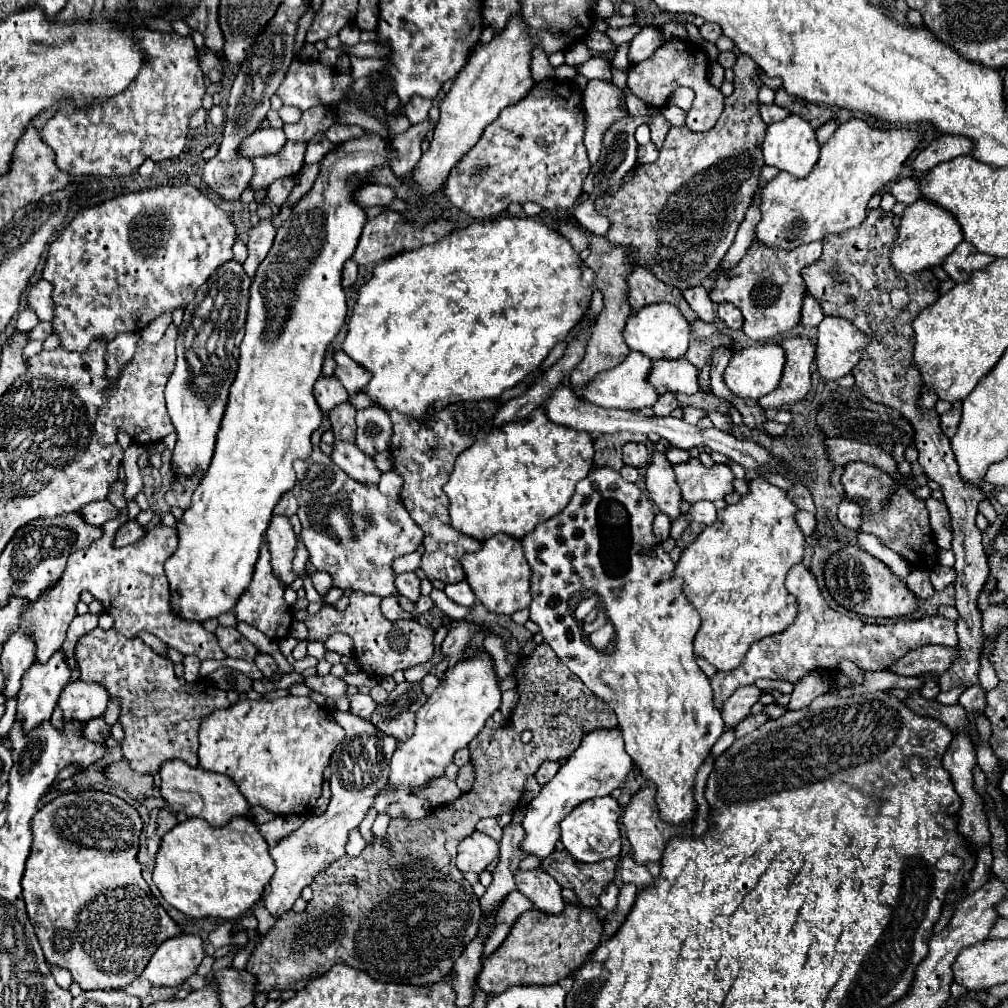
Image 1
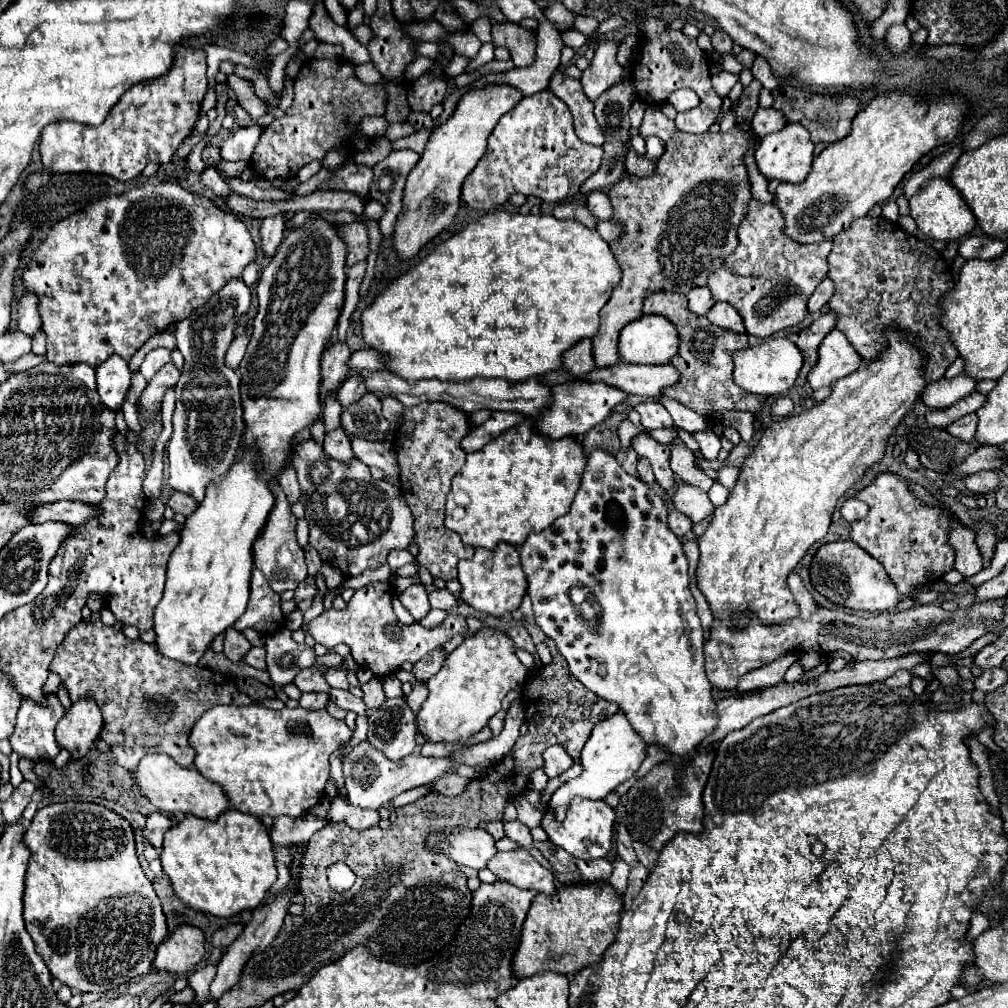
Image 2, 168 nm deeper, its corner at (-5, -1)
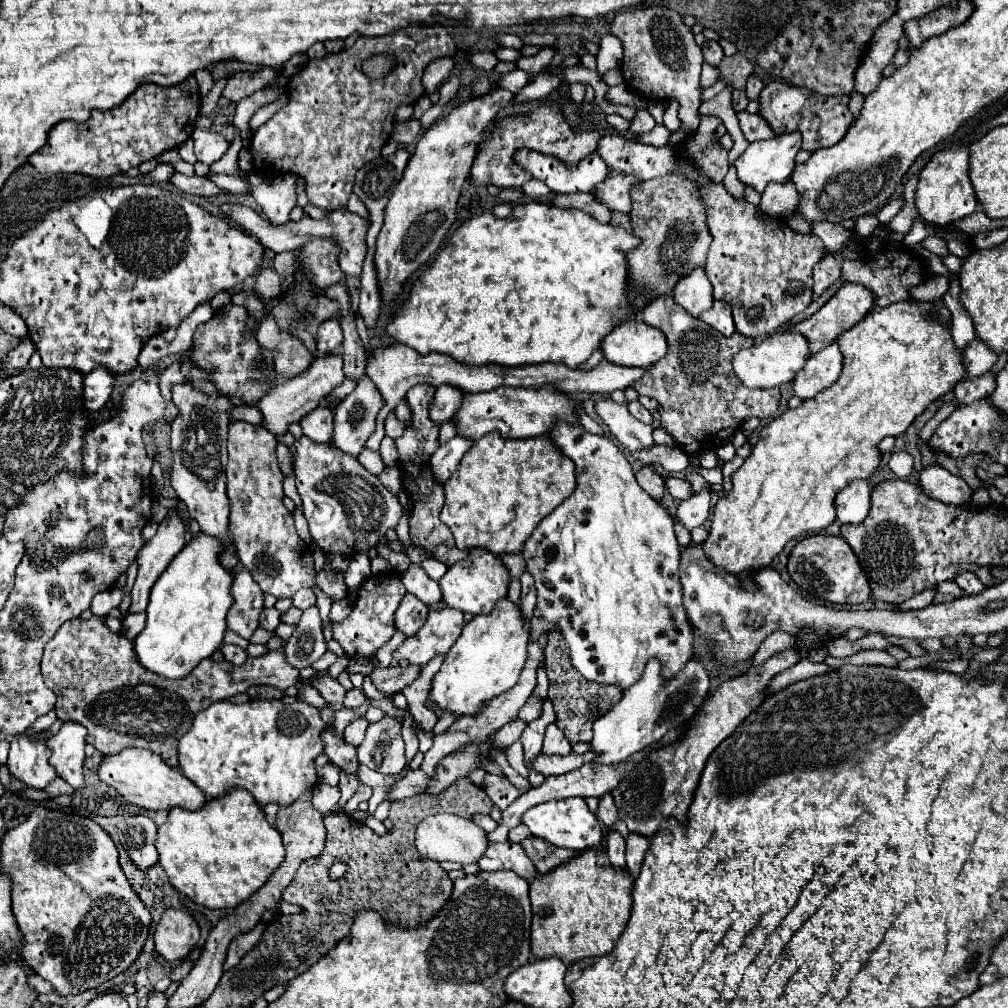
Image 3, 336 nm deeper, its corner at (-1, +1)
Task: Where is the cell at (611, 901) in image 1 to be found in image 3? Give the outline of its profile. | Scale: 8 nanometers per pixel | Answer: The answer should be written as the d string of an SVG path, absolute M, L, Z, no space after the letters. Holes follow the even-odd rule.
M611 830L607 834L607 856L613 868L625 866L625 840L617 830Z

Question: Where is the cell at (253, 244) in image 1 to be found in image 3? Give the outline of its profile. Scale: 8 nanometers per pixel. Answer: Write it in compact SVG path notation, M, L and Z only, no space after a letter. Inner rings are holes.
M257 172L249 176L249 182L253 186L253 198L261 206L263 216L271 224L283 224L289 222L289 212L297 204L295 198L295 174L277 176L271 184L265 184Z

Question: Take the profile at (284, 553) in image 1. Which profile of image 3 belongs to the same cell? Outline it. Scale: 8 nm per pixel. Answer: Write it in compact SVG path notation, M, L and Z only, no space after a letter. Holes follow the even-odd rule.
M233 422L229 426L229 464L225 470L231 502L229 532L239 560L253 574L261 590L275 598L291 598L299 588L319 586L333 600L339 600L347 594L343 574L321 572L317 576L313 572L313 556L295 532L293 514L283 506L283 474L277 466L275 446L275 436L263 426L249 422Z

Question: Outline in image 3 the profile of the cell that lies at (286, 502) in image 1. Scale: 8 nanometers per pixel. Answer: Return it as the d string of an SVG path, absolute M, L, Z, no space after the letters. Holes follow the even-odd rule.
M277 444L277 458L279 458L279 468L283 472L283 476L291 476L293 474L293 456L291 450L283 444Z

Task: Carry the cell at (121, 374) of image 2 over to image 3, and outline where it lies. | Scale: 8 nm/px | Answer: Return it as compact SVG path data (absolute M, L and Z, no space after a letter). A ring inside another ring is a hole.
M97 366L95 370L91 370L91 374L85 376L85 408L89 412L97 412L107 404L113 392L113 382L113 374L111 370L107 370L107 366Z

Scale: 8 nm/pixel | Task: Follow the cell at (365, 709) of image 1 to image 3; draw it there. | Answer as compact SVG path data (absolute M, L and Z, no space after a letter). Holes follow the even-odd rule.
M323 676L323 678L313 678L311 684L319 690L319 694L327 700L327 704L335 704L335 702L343 702L345 700L345 694L347 690L337 682L333 680L331 676Z

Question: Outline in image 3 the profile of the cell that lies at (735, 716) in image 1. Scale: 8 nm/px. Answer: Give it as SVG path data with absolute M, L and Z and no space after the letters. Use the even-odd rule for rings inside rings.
M775 632L775 634L771 634L771 636L759 646L759 650L757 650L755 658L753 658L753 666L759 666L759 664L765 662L767 658L773 658L775 654L779 654L779 652L783 652L783 650L793 648L793 644L795 644L795 636L791 636L791 634L785 634L785 632Z

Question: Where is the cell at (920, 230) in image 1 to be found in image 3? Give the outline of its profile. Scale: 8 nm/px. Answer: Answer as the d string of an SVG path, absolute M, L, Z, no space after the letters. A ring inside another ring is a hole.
M953 146L933 154L931 162L919 174L915 192L915 208L921 220L933 226L949 226L953 222L963 220L965 216L971 216L977 210L977 198L967 170L967 146Z

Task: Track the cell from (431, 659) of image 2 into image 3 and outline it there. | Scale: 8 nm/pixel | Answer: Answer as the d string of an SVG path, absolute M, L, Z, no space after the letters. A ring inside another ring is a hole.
M395 666L395 668L375 668L371 672L371 682L377 690L385 694L395 694L409 686L421 672L421 666Z

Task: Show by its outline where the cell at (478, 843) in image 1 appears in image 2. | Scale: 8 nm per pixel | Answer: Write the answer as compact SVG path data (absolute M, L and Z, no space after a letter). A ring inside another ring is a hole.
M453 828L445 832L429 832L427 836L427 850L435 854L443 854L457 864L471 866L481 870L487 862L497 854L495 840L489 836L487 830L481 828Z

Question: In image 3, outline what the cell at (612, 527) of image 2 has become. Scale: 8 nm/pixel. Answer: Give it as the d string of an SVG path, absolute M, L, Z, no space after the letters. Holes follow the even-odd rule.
M565 422L555 424L549 436L561 452L573 460L577 488L553 514L539 522L531 538L523 544L521 554L527 572L535 580L541 618L559 630L569 648L571 664L575 664L583 678L595 684L629 688L641 676L641 658L659 658L663 664L661 674L675 678L695 656L695 636L687 612L683 610L683 590L679 582L681 548L673 532L673 518L657 500L641 490L631 464L613 440L589 434L583 426L569 426Z

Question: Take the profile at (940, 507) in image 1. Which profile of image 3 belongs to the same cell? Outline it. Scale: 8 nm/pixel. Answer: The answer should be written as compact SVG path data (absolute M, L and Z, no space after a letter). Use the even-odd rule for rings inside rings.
M967 570L957 572L955 582L957 582L957 586L961 586L967 594L979 594L979 592L985 588L983 582L981 582L973 572L967 572Z

